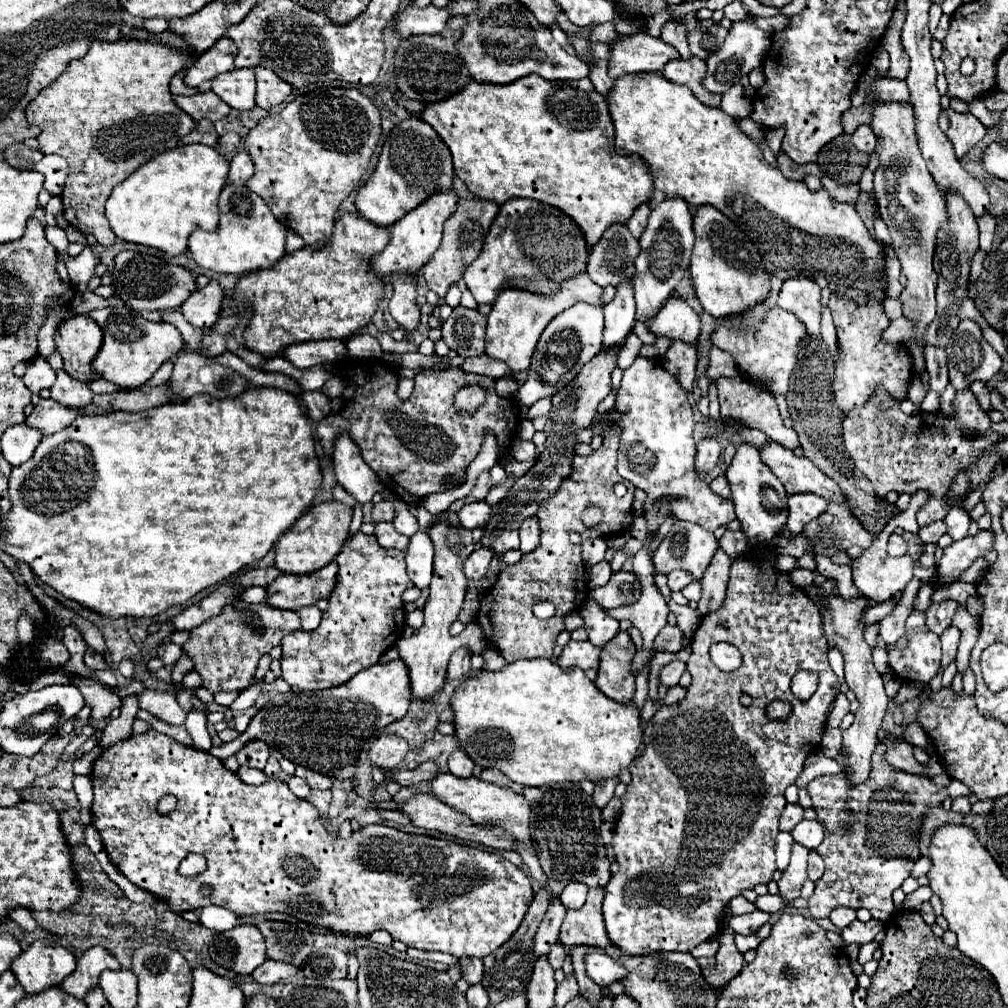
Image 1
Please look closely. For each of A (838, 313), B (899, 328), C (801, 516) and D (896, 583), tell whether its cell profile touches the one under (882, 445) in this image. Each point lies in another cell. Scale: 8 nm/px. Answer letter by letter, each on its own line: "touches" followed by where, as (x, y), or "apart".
A: touches (872, 396)
B: apart
C: apart
D: touches (923, 505)

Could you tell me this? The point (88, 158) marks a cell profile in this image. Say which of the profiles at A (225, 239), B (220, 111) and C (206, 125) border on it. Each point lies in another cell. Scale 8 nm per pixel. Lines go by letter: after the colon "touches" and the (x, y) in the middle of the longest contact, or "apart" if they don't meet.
A: apart
B: touches (182, 110)
C: touches (187, 133)

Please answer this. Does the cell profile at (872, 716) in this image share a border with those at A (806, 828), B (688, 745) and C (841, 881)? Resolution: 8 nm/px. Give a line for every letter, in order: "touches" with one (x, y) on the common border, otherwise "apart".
A: apart
B: touches (823, 629)
C: touches (868, 774)

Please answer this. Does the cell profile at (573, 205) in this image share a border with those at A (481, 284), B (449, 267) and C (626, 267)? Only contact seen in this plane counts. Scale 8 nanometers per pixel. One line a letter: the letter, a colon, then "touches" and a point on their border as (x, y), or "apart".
A: touches (557, 208)
B: touches (487, 200)
C: touches (605, 230)

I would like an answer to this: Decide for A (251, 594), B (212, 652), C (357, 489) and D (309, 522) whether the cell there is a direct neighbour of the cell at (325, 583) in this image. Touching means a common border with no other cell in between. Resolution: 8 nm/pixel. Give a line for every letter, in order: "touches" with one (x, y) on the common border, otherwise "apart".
A: touches (267, 595)
B: touches (280, 608)
C: apart
D: touches (308, 572)

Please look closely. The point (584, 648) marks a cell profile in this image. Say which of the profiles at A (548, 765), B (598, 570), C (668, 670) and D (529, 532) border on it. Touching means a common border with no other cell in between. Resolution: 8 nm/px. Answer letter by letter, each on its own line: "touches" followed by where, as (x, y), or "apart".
A: touches (579, 668)
B: apart
C: apart
D: apart

